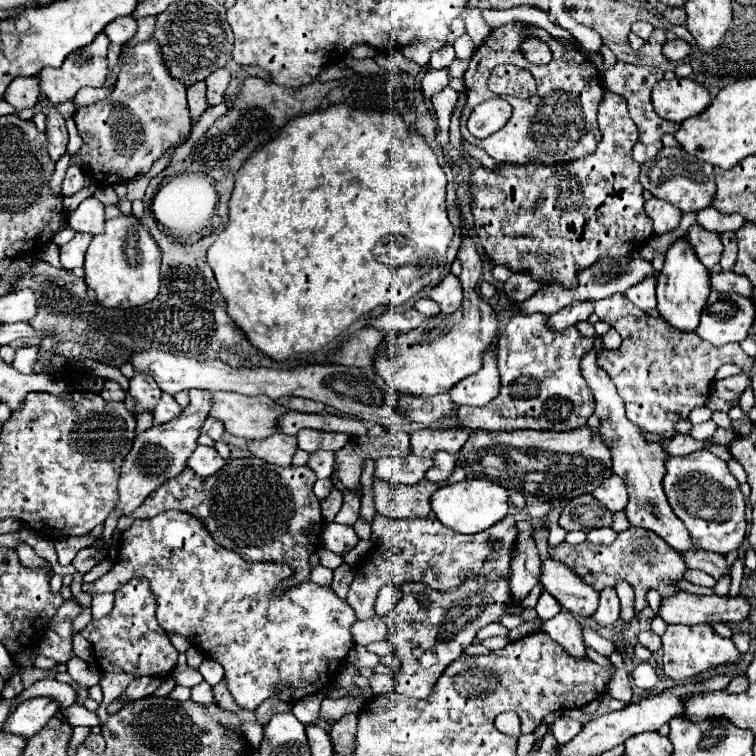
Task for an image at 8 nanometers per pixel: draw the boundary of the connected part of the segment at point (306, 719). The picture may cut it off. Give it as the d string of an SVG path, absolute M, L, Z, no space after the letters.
M312 695L306 697L304 701L298 701L292 707L292 713L304 723L304 725L312 725L318 721L318 711L320 711L320 701L324 699L324 695Z

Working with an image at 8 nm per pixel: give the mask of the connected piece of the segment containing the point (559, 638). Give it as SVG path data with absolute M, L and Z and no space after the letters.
M562 609L556 617L542 621L540 623L540 631L548 633L556 643L560 643L564 647L564 651L568 651L572 657L584 657L584 641L582 641L582 629L578 619L568 613L566 609Z

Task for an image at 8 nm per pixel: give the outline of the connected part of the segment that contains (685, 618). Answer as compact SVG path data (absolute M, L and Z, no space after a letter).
M676 593L668 599L662 599L660 617L666 623L740 623L750 615L750 601L744 597L718 597L718 595L692 595L692 593Z

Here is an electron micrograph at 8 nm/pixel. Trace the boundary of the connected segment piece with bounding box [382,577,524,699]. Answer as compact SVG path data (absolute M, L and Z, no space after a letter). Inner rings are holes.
M472 577L464 579L456 589L450 591L434 591L422 583L404 583L400 589L404 591L402 601L382 619L390 629L388 641L392 651L402 661L400 673L396 675L396 691L416 699L428 699L432 695L432 687L442 675L442 669L462 655L462 651L474 641L478 629L488 623L500 623L504 617L520 615L524 611L522 605L516 605L516 609L508 613L508 605L512 605L508 577L502 577L500 581ZM416 591L424 591L430 597L428 607L422 607L412 597Z

